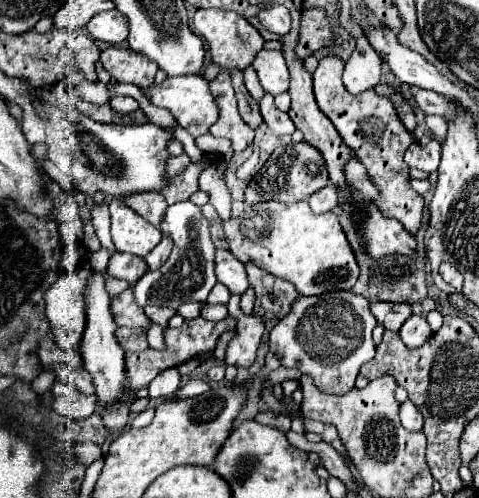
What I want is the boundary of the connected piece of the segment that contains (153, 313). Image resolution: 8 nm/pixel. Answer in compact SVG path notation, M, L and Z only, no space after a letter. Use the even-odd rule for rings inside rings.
M147 306L145 314L147 314L147 318L151 318L153 324L159 324L163 330L167 330L167 324L177 314L177 310L167 308L167 306Z

